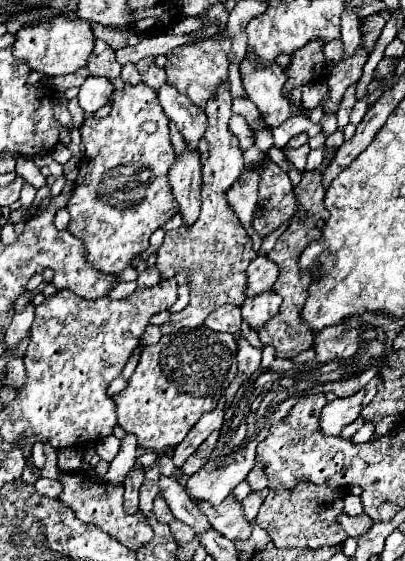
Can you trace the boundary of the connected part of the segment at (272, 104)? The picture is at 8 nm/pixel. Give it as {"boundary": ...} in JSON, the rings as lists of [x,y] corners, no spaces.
{"boundary":[[[245,57],[239,65],[239,71],[247,97],[257,105],[267,125],[281,125],[293,117],[293,113],[301,113],[291,105],[289,97],[283,95],[287,77],[277,63],[271,67],[255,67],[255,63]]]}

